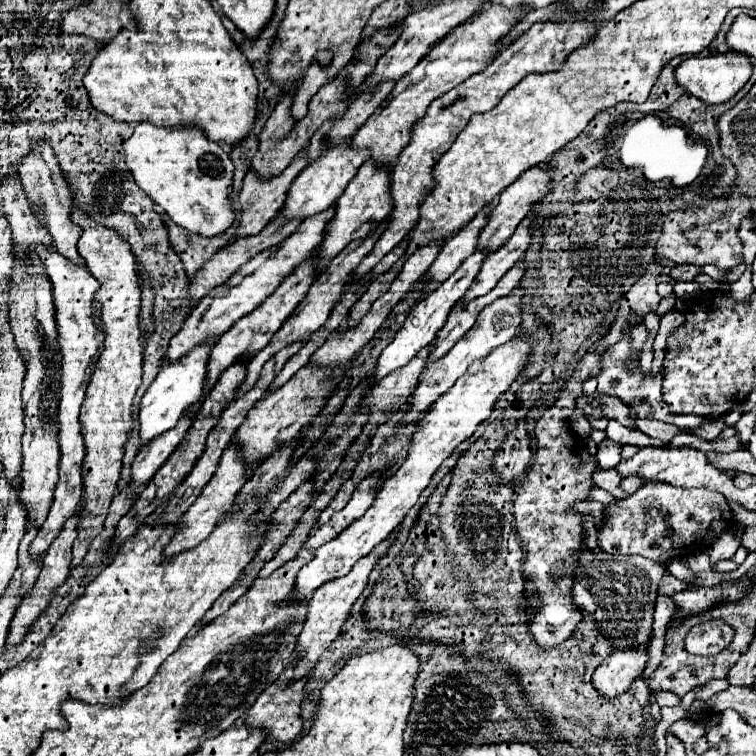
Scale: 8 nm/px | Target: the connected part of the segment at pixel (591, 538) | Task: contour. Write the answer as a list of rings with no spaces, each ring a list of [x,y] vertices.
[[[583,516],[583,532],[585,532],[585,546],[589,550],[595,550],[599,548],[597,546],[597,530],[595,530],[595,524],[593,524],[593,518],[591,516]]]

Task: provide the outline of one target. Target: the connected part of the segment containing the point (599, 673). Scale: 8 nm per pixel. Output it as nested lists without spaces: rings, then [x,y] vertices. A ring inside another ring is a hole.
[[[645,646],[635,650],[615,650],[609,658],[595,670],[591,682],[603,698],[613,700],[623,694],[629,684],[643,674],[647,666],[647,652]]]

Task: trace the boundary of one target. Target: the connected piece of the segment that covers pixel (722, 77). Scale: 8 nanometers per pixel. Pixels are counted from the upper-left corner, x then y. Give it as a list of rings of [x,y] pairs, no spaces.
[[[725,52],[725,54],[711,54],[705,58],[687,58],[675,68],[675,80],[679,86],[687,90],[687,94],[707,102],[707,104],[721,104],[733,98],[749,80],[751,76],[751,58],[739,52]]]

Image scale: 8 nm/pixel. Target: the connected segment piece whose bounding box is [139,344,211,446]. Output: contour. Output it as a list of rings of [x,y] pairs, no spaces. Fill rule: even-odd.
[[[205,344],[193,348],[187,356],[183,356],[179,362],[175,364],[165,364],[161,368],[161,372],[157,374],[157,378],[153,380],[153,384],[147,388],[141,406],[139,406],[139,438],[141,438],[141,446],[147,446],[147,442],[151,442],[155,436],[171,430],[179,418],[185,414],[187,406],[197,402],[203,394],[203,386],[205,386],[205,372],[207,372],[207,360],[209,360],[211,348]]]

